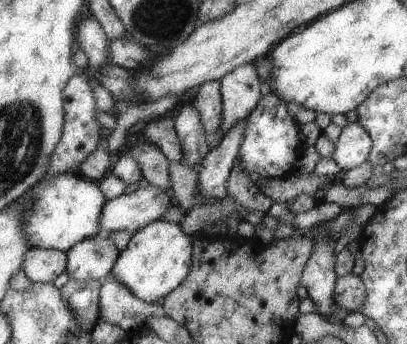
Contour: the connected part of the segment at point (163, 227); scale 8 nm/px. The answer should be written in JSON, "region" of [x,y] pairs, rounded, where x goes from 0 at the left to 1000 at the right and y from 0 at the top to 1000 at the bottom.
{"region":[[[396,637],[366,645],[322,689],[310,724],[297,727],[270,799],[297,828],[324,846],[324,855],[346,875],[381,884],[420,852],[464,794],[472,767],[472,695],[440,651],[408,645]]]}

